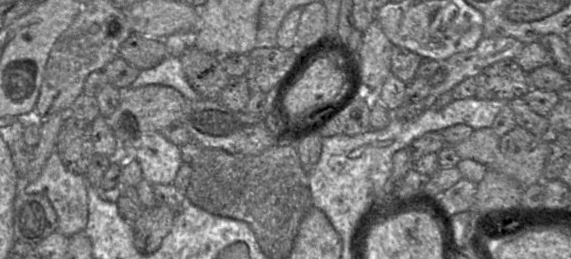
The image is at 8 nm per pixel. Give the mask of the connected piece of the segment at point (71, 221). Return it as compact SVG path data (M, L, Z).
M55 150L48 158L38 179L30 184L23 184L21 181L20 191L46 196L57 214L57 231L71 237L78 232L85 231L88 223L87 186L85 175L78 175L66 169Z

